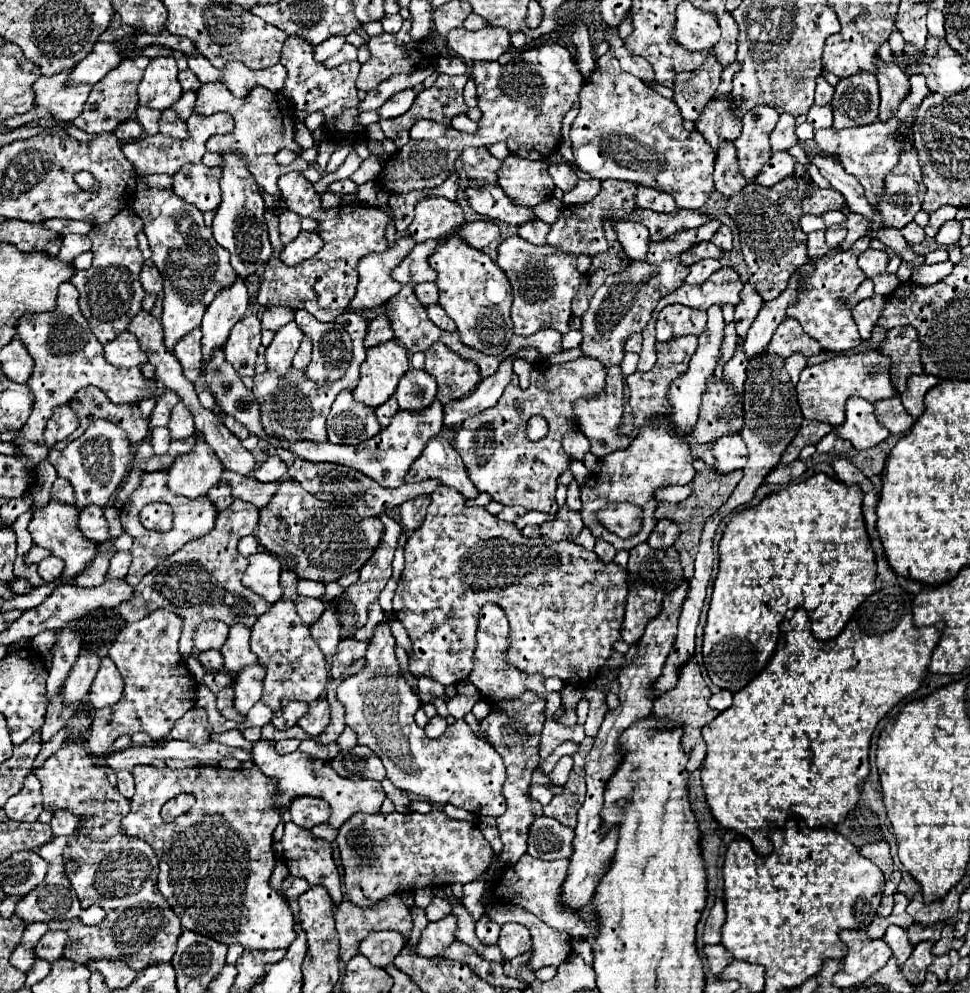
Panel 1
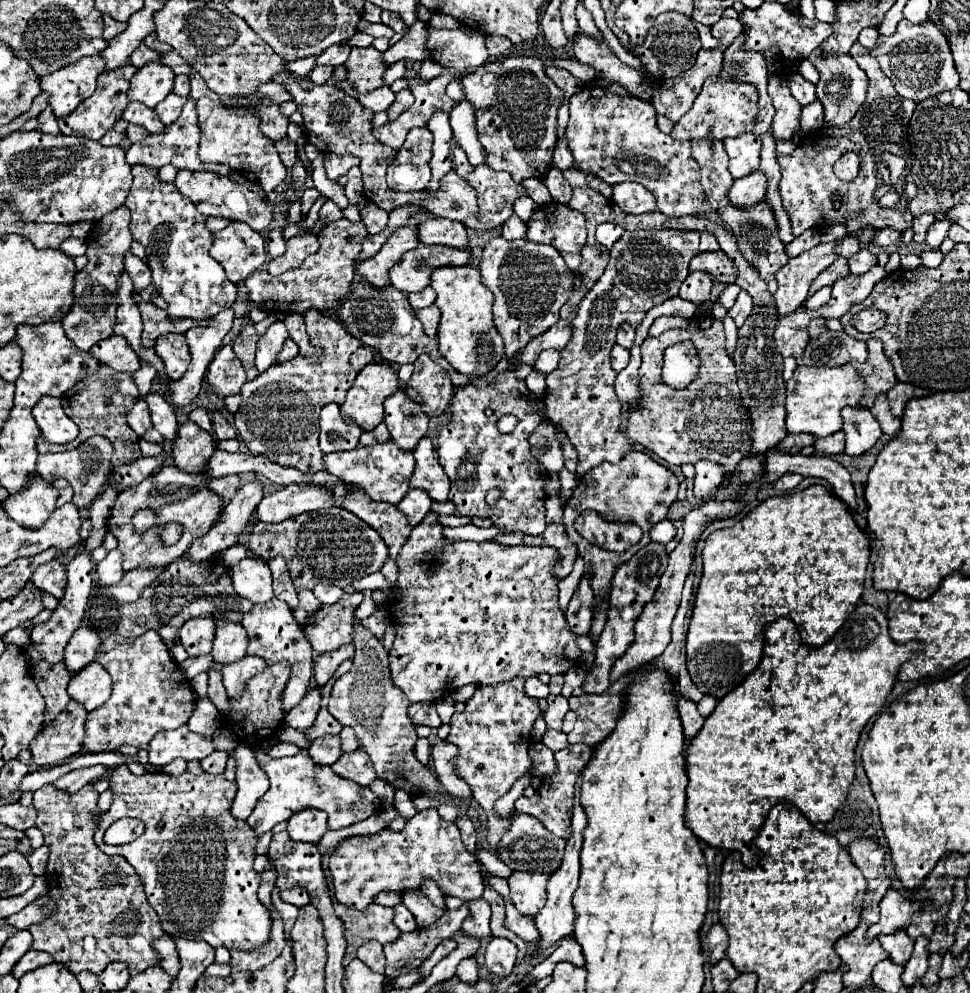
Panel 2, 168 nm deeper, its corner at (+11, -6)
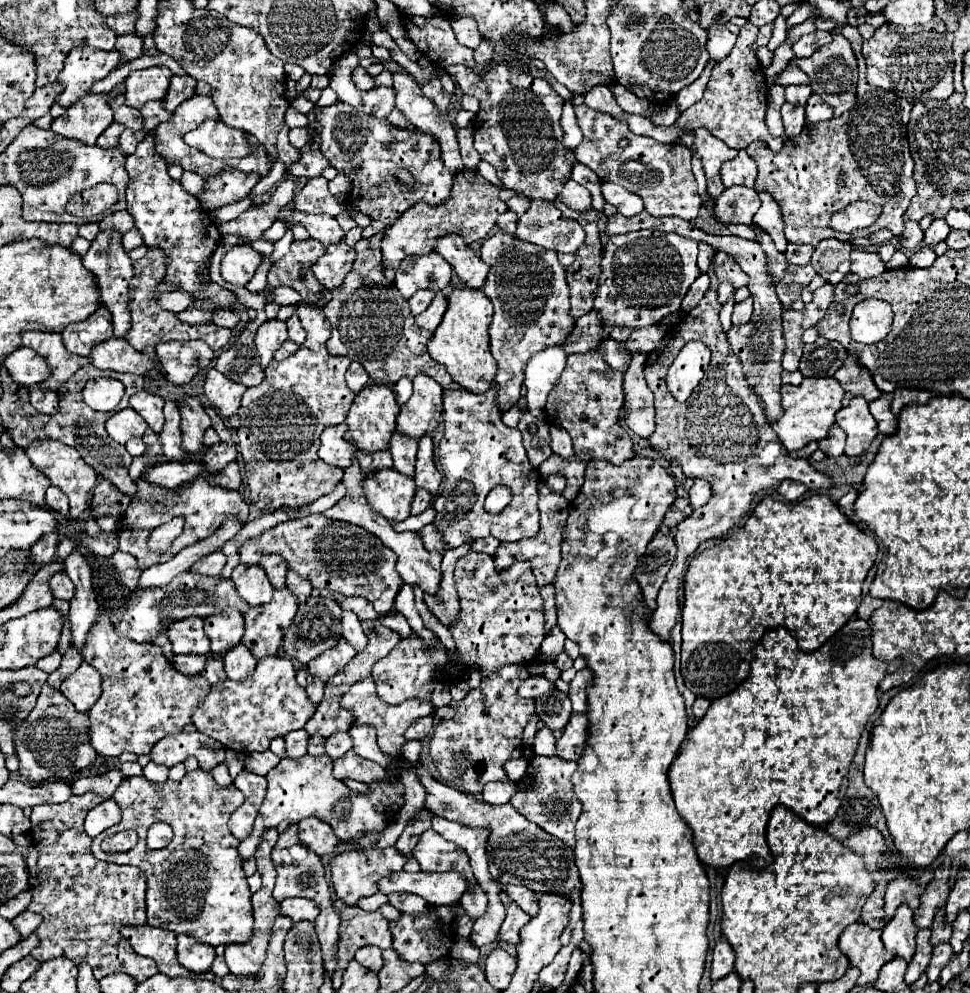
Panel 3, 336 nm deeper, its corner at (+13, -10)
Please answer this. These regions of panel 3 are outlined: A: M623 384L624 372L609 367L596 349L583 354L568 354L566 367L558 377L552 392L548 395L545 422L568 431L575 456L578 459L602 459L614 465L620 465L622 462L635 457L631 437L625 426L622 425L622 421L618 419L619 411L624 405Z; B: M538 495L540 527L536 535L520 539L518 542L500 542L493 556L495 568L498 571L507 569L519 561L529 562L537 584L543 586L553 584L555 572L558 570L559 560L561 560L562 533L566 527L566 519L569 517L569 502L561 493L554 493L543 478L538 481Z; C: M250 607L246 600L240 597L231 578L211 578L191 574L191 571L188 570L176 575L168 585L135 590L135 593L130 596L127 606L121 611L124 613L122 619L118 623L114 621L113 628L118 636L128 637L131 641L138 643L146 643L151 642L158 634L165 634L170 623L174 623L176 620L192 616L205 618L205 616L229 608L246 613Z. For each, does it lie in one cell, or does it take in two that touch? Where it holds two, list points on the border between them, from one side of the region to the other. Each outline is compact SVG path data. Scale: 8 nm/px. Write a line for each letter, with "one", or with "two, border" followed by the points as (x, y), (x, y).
A: one
B: one
C: one

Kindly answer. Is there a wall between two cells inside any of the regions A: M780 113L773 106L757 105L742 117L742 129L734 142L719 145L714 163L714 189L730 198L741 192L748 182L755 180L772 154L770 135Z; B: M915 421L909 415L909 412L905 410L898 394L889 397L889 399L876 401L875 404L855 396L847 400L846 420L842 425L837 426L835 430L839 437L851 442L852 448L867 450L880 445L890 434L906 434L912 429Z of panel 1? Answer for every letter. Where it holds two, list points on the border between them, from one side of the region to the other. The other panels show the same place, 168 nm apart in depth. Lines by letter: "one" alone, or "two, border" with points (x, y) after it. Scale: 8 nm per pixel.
A: two, border (734, 142), (739, 172), (748, 181)
B: two, border (874, 404), (876, 418), (890, 433)

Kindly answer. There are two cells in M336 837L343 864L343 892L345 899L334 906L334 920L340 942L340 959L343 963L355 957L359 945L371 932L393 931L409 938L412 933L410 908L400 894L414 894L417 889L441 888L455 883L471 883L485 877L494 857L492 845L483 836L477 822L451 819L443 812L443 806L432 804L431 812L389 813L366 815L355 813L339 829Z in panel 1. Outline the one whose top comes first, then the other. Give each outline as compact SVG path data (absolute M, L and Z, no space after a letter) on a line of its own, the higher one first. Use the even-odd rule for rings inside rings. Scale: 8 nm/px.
M432 804L431 812L422 814L417 812L408 812L408 813L389 813L381 814L379 812L366 815L366 813L355 813L353 817L350 817L347 822L342 825L339 829L339 833L336 837L339 853L341 853L341 863L343 864L343 892L345 894L345 899L351 901L354 905L359 907L369 907L371 905L376 905L378 902L384 900L384 897L393 895L393 894L414 894L417 889L425 889L426 887L430 888L441 888L444 886L450 886L455 883L471 883L472 881L477 881L485 877L485 872L489 872L490 863L494 857L494 852L492 845L487 842L487 839L483 836L480 827L477 822L468 822L451 819L447 817L443 812L443 806L438 804Z
M400 894L384 897L384 900L369 907L359 907L348 901L348 899L344 899L340 902L340 905L334 906L334 920L340 942L340 959L346 964L358 954L359 945L371 932L389 930L404 935L406 939L412 933L410 908L401 900Z

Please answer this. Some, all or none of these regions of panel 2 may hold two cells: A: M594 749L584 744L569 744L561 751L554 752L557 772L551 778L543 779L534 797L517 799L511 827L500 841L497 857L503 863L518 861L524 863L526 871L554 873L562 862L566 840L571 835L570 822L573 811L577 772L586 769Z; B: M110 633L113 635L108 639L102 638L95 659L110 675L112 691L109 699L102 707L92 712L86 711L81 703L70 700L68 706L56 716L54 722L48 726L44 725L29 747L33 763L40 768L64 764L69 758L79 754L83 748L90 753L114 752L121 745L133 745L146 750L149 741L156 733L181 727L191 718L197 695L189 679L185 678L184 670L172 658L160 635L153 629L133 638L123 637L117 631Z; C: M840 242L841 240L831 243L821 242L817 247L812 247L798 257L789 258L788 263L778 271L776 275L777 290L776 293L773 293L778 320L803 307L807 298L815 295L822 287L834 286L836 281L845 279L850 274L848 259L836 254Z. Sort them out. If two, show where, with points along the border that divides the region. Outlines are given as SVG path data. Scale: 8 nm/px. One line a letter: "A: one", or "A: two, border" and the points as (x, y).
A: two, border (514, 811), (531, 814), (550, 831), (565, 840)
B: two, border (88, 712), (84, 724), (83, 747)
C: two, border (838, 255), (810, 283), (807, 292), (808, 296)

